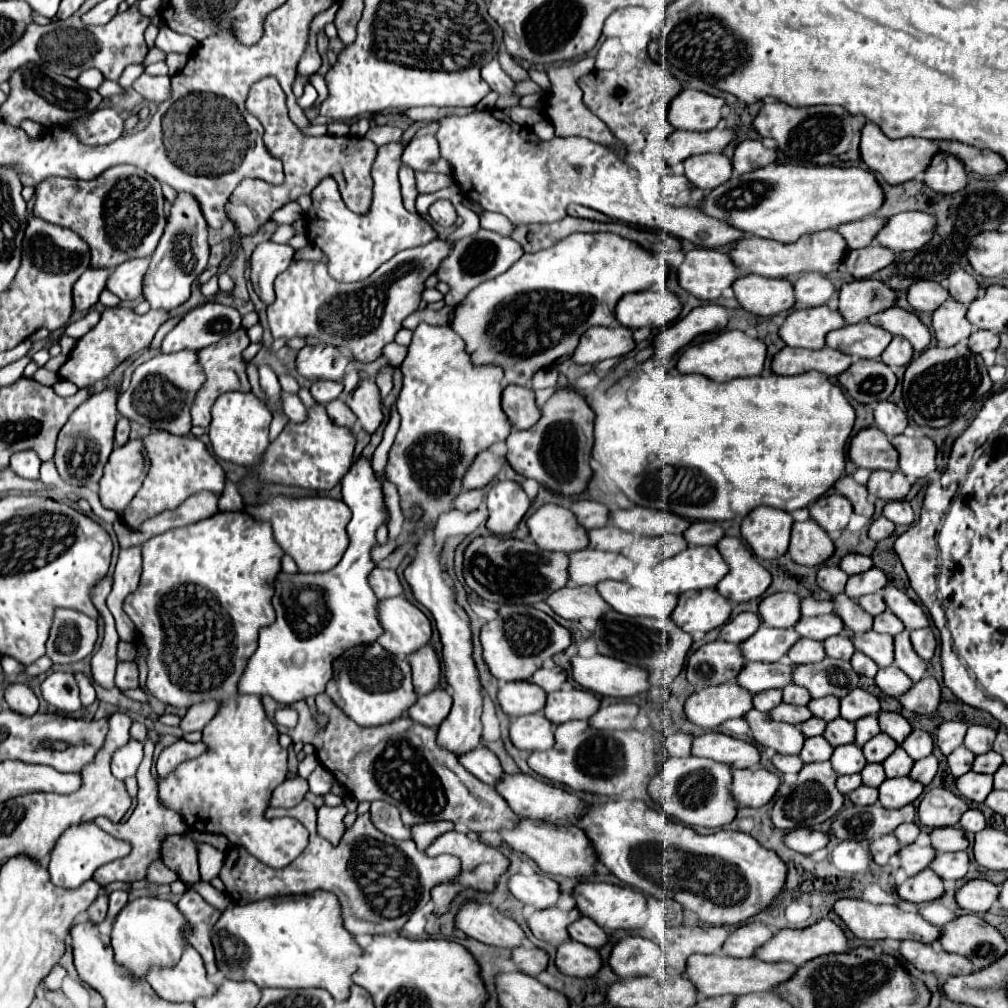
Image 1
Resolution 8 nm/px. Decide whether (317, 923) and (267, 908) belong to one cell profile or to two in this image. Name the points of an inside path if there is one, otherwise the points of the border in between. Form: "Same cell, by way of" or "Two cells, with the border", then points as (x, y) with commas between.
Same cell, by way of (290, 918)

